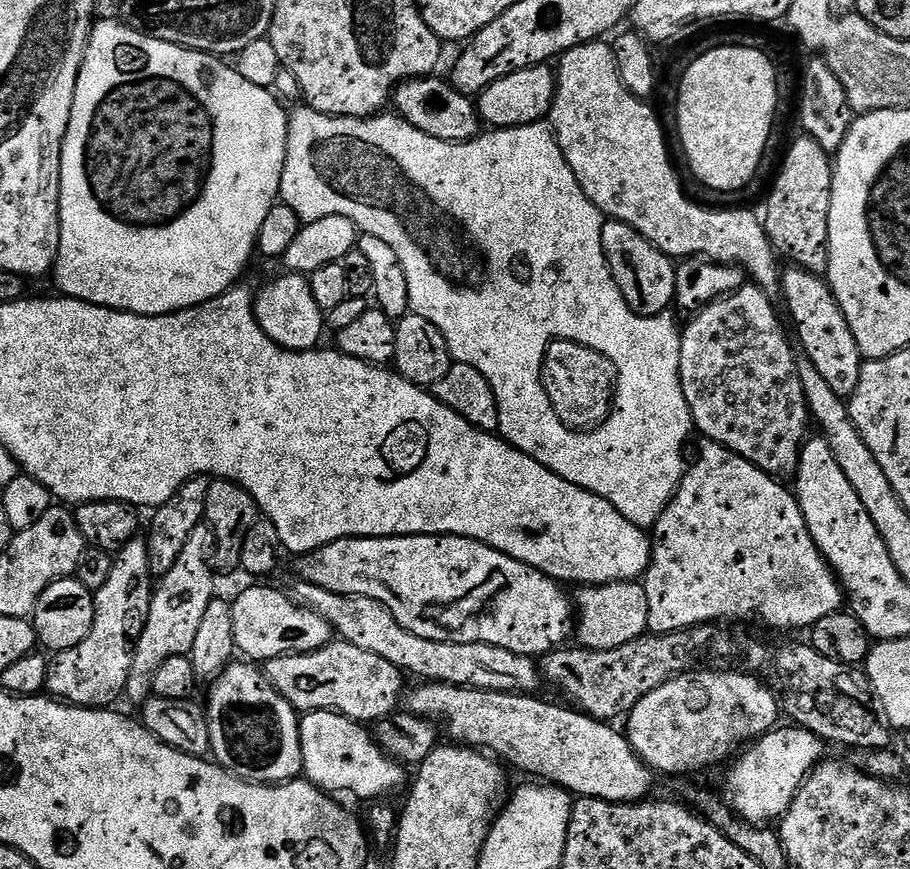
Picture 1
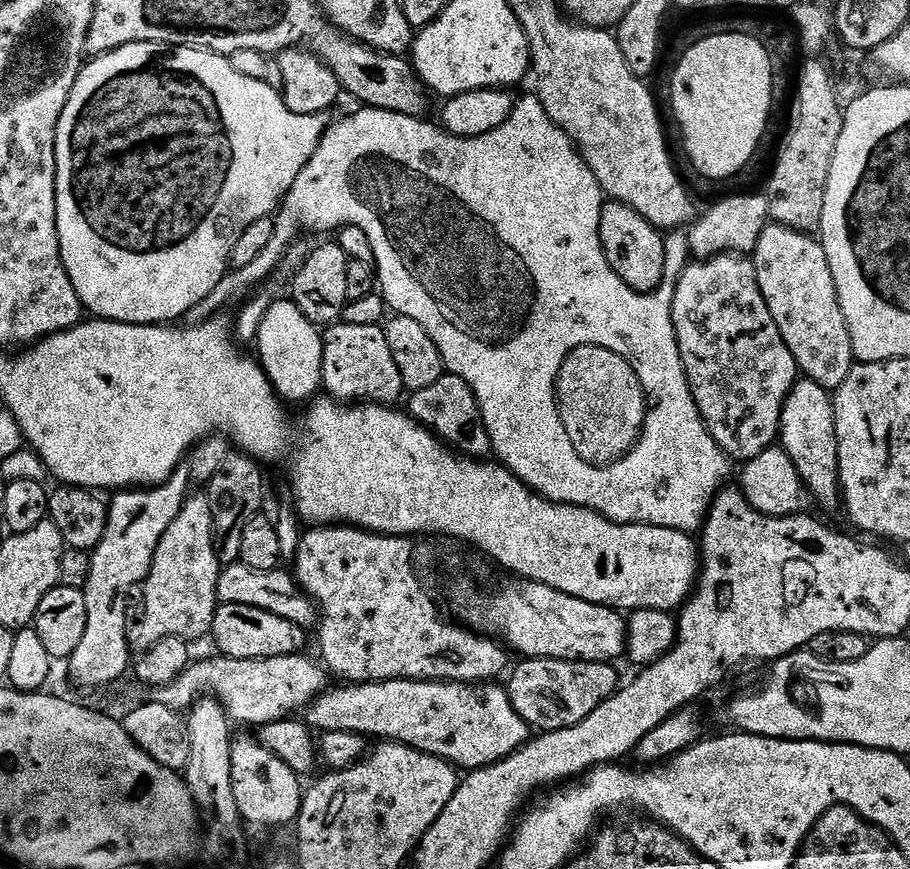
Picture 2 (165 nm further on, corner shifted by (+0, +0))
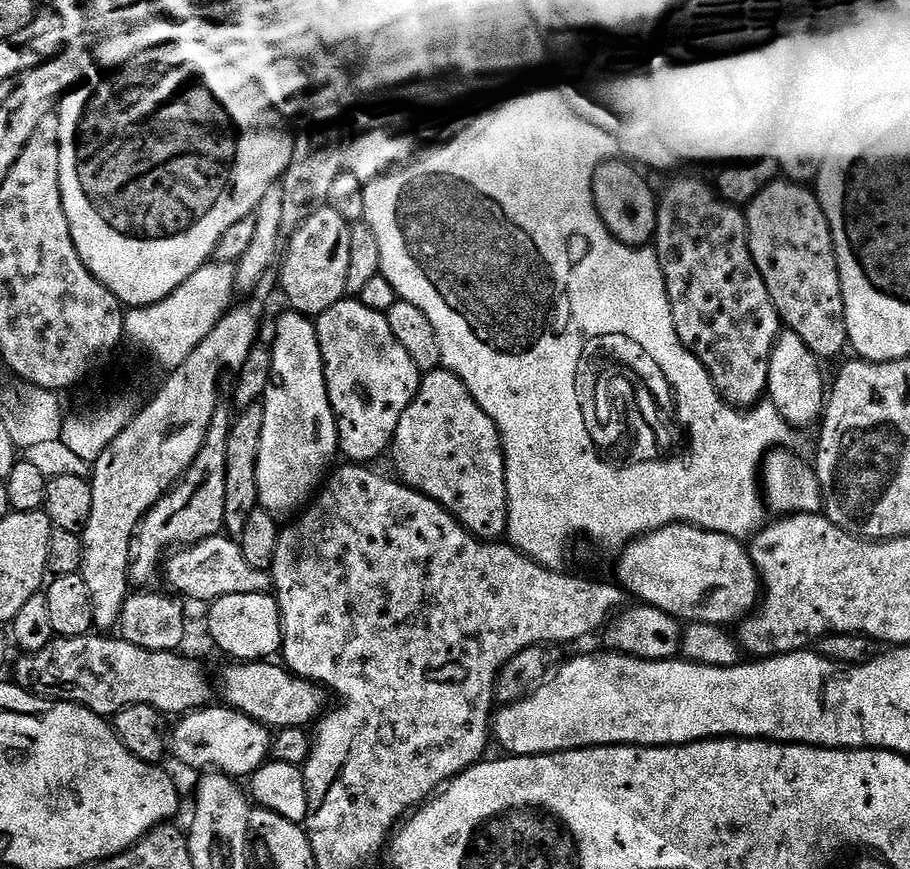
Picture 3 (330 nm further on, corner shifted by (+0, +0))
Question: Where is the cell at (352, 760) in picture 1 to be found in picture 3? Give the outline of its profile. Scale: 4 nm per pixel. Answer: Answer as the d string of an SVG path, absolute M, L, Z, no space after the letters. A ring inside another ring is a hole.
M209 706L175 721L170 732L170 752L188 768L215 770L233 778L250 778L269 763L273 733L265 724L227 706Z

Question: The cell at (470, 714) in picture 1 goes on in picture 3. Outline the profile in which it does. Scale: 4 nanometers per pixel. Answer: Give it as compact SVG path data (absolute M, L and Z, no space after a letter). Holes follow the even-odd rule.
M232 662L229 668L225 670L224 677L218 680L218 688L224 691L223 703L232 708L235 712L249 716L260 724L265 724L270 730L279 730L281 728L308 728L315 725L317 721L325 715L324 696L325 689L320 685L312 683L310 680L304 680L300 676L295 676L287 668L276 662Z

